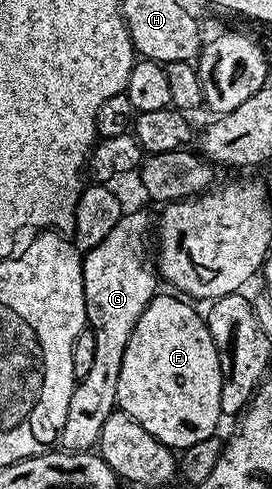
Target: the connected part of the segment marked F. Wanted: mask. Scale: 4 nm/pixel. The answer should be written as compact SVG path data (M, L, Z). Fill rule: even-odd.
M161 291L151 299L143 315L139 315L139 323L135 323L131 339L127 339L127 351L123 351L123 367L119 367L117 404L120 412L135 419L143 431L155 435L155 439L174 451L184 451L218 432L217 420L223 417L221 368L217 348L211 339L211 331L205 325L204 316L200 312L197 314L189 306L192 304L188 300L169 293Z

